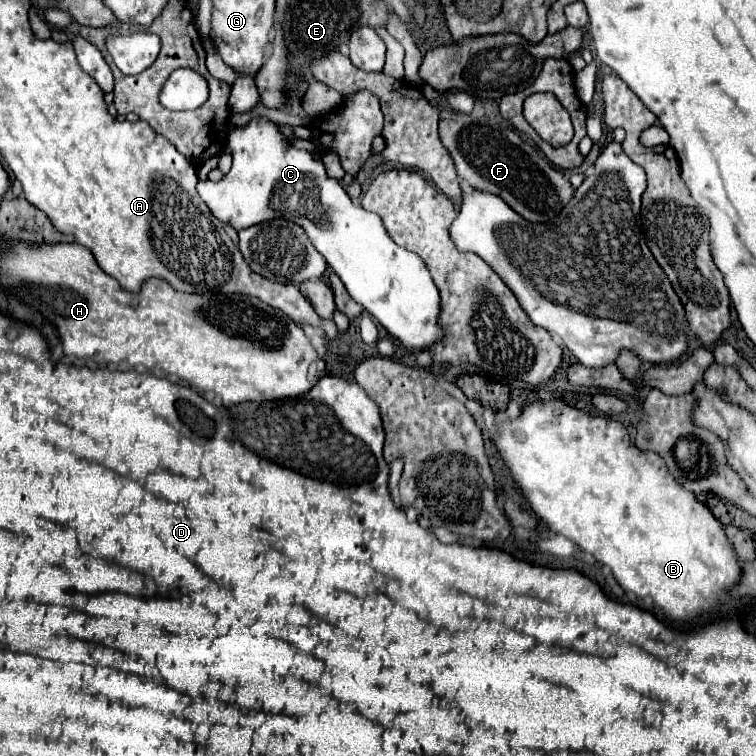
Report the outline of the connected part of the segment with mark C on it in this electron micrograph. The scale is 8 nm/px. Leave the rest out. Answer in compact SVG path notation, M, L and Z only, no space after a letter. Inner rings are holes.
M254 117L248 125L232 129L228 133L227 144L234 157L232 169L218 183L198 181L198 193L210 207L214 217L218 217L222 223L232 225L236 231L270 219L288 219L298 223L306 231L316 251L320 251L320 255L326 259L328 267L332 267L332 271L342 279L350 297L354 297L374 319L378 319L386 327L386 331L404 347L408 347L410 351L426 349L430 343L438 341L444 335L438 323L440 295L430 279L426 265L422 265L422 259L412 251L396 245L376 213L354 205L344 187L336 179L326 175L320 159L316 159L308 151L298 151L294 145L290 145L276 123L268 121L266 117Z

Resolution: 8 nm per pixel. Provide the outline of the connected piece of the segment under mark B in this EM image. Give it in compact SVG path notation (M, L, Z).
M558 399L552 401L534 401L528 403L522 409L522 415L516 419L508 419L498 423L496 427L496 437L494 437L496 449L502 455L506 467L510 469L514 481L518 483L518 487L522 489L522 495L526 497L530 509L534 515L538 515L550 531L560 533L564 537L568 537L570 541L574 541L584 553L590 553L598 563L608 565L612 569L614 579L620 583L620 587L624 591L632 591L636 597L652 597L654 603L666 613L666 617L670 617L672 621L692 621L696 619L696 615L704 615L704 617L712 617L712 613L718 611L720 607L720 593L726 591L726 587L730 587L730 583L734 583L734 579L738 579L738 557L734 555L734 551L730 551L730 541L724 535L724 529L720 525L720 521L714 519L714 515L710 513L710 509L706 505L702 505L696 495L692 491L686 491L666 469L664 461L660 455L652 453L652 451L642 451L638 449L632 441L630 435L626 431L626 427L620 421L614 421L608 417L592 417L590 413L570 407Z

